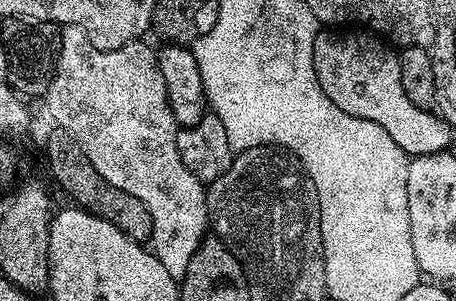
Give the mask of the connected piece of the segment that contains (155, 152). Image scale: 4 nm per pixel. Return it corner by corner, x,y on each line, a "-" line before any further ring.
62,26
59,30
59,49
57,51
57,71
49,85
47,101
49,114
56,125
66,130
83,148
87,160
115,188
131,192
151,212
151,236
148,245
153,255
167,268
167,276
178,280
184,278
191,256
207,237
210,229
209,203
207,190
202,182
179,160
175,116
169,107
167,90
163,84
163,74
159,72
157,50
148,46
148,41
138,40
118,50
100,50
95,48
83,32
83,28

